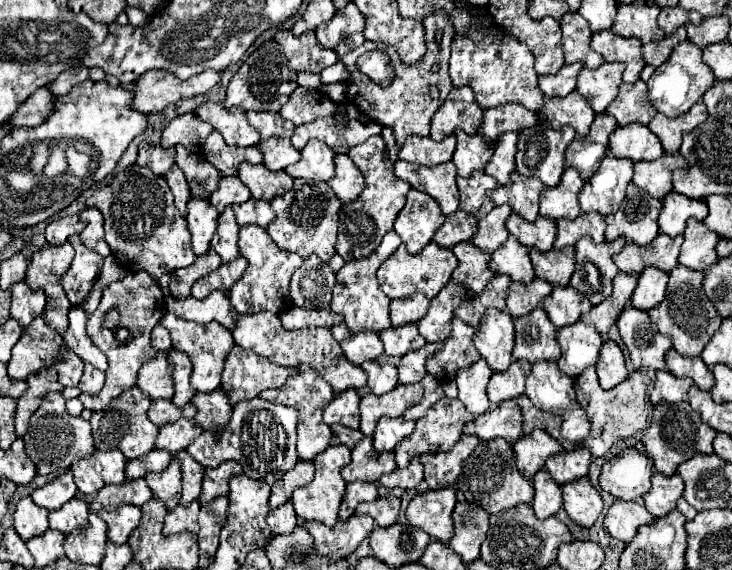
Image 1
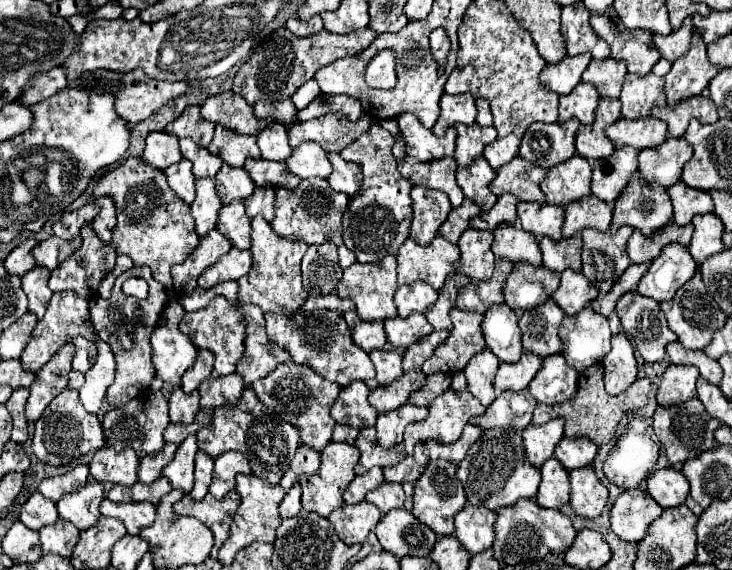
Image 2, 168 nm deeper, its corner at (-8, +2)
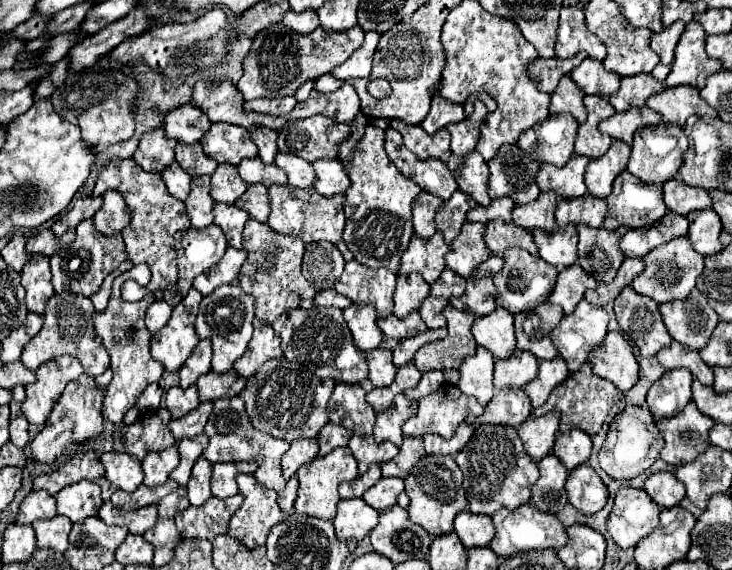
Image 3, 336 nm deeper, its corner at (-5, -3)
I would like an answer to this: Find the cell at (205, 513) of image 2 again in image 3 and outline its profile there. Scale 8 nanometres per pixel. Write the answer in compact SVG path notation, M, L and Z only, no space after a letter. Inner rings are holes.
M241 493L227 499L209 497L203 505L189 507L175 515L177 531L181 533L181 537L213 541L217 535L225 535L229 531L229 519L241 507L241 503Z

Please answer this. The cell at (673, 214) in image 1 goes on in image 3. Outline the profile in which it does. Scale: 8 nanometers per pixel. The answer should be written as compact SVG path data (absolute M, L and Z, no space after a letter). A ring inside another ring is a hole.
M671 179L663 183L663 195L665 195L665 205L669 211L677 215L687 215L695 209L707 209L711 207L709 191L691 187L683 183L681 179Z

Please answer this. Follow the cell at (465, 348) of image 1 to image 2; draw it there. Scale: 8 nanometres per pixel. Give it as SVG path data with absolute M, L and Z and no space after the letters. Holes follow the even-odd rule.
M454 308L450 312L452 318L452 332L444 344L440 344L432 358L428 358L422 366L424 374L434 374L434 372L444 372L444 374L456 374L462 372L468 360L476 354L480 354L486 348L480 322L482 316L474 312L462 312Z

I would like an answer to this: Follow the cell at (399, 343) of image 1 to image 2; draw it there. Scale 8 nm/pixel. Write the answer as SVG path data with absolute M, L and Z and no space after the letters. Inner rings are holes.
M410 314L408 318L392 318L392 320L384 320L384 328L388 334L388 340L404 350L408 348L412 342L420 340L422 336L430 334L434 328L426 322L424 314Z

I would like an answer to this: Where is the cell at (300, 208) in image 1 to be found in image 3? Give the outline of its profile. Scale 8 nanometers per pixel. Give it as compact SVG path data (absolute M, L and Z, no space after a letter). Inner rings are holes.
M269 187L269 227L281 235L293 235L303 239L303 243L313 243L313 241L329 241L337 243L343 237L345 229L345 213L343 213L343 195L333 195L333 197L321 197L313 187L307 189L297 189L297 187Z

